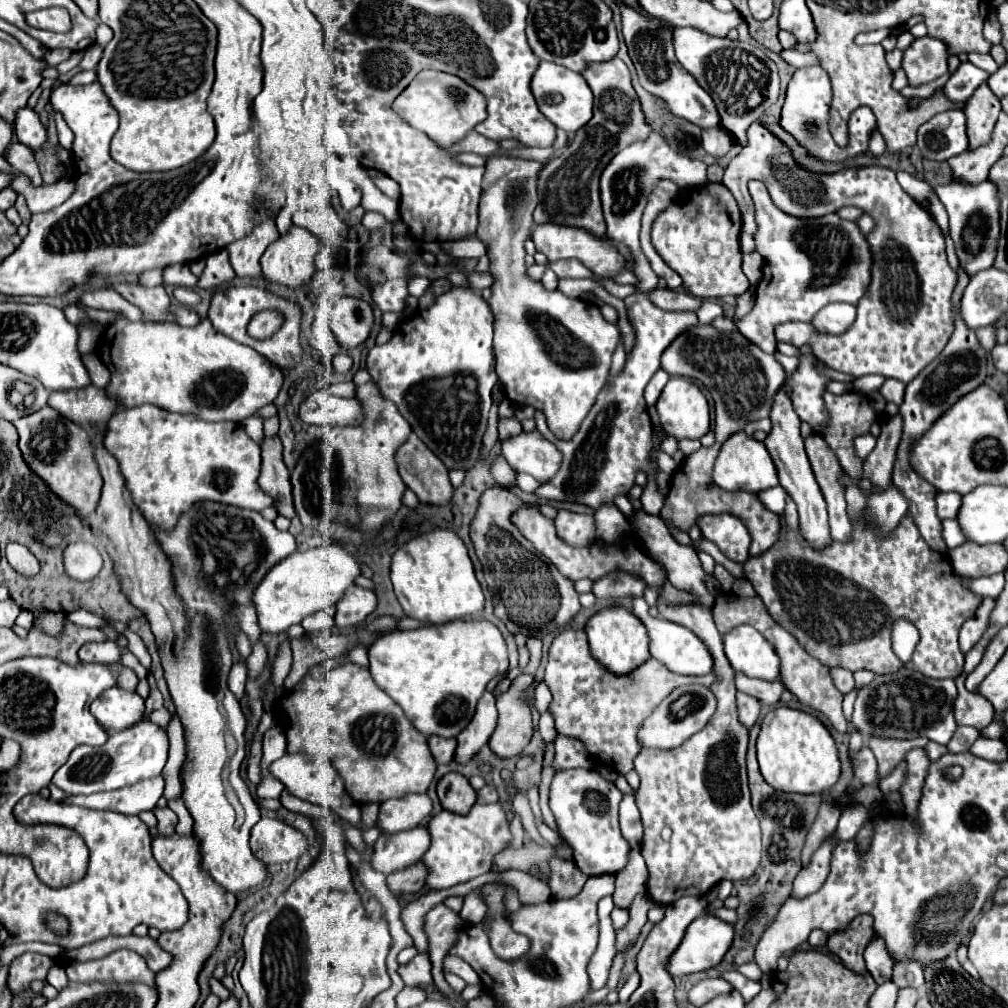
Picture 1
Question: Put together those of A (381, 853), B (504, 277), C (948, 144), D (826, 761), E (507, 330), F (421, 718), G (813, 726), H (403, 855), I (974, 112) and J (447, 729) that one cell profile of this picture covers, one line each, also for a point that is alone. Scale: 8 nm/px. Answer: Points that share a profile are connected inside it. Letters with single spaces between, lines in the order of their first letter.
A H
B E
C
D G
F J
I

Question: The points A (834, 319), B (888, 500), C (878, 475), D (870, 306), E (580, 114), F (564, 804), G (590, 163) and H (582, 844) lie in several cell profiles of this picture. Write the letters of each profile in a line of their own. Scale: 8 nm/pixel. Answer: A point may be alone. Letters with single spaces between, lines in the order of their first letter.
A
B
C
D
E
F H
G

